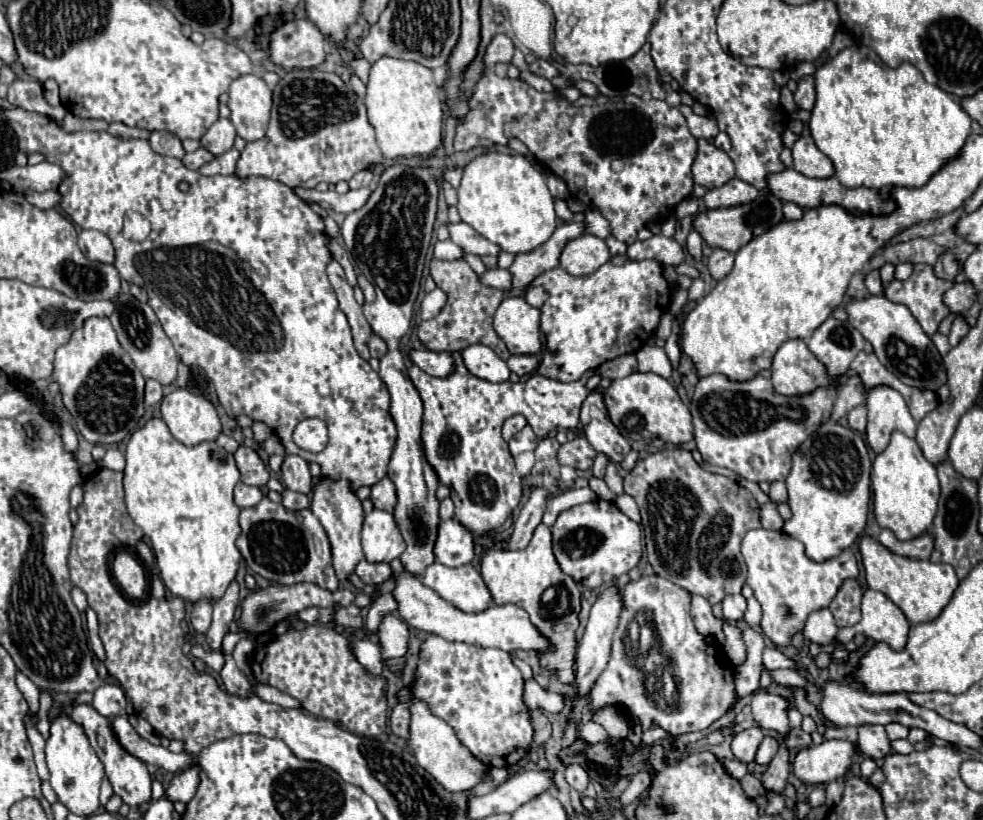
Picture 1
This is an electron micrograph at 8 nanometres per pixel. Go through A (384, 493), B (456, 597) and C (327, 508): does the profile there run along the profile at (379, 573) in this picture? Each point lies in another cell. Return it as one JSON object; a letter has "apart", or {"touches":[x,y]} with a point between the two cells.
{"A":"apart","B":"apart","C":{"touches":[356,563]}}

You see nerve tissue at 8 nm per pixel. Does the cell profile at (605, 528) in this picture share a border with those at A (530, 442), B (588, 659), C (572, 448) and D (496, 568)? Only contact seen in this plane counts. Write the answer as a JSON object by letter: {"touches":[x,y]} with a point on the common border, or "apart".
{"A":"apart","B":{"touches":[607,584]},"C":"apart","D":{"touches":[558,564]}}

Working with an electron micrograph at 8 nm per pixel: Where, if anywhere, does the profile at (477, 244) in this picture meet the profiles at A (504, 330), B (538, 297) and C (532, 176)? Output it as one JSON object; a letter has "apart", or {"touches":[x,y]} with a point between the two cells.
{"A":"apart","B":"apart","C":{"touches":[481,234]}}

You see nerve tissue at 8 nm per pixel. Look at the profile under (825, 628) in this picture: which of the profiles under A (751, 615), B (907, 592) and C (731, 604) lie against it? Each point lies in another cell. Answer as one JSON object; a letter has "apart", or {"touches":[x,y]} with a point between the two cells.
{"A":"apart","B":"apart","C":"apart"}

